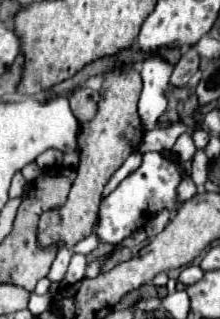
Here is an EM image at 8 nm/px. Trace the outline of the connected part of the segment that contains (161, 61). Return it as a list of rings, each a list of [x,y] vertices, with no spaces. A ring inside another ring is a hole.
[[[149,55],[141,65],[143,91],[139,99],[139,117],[147,131],[157,127],[157,119],[167,107],[167,89],[173,73],[173,63],[161,55]]]

